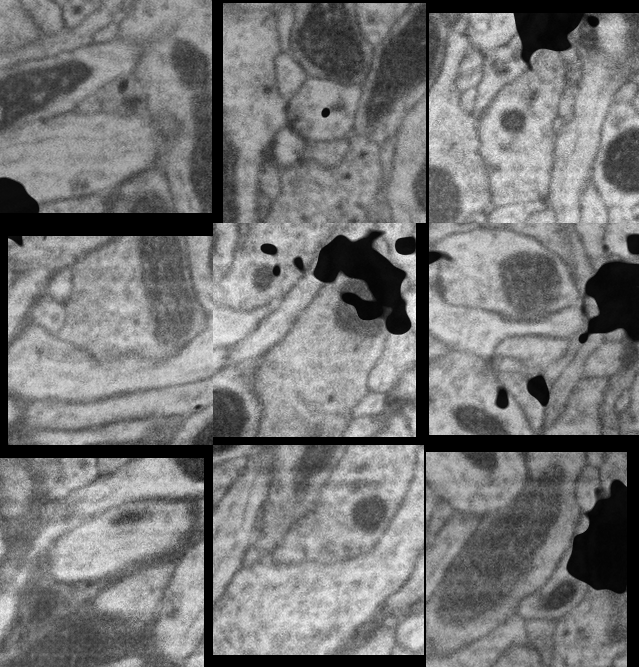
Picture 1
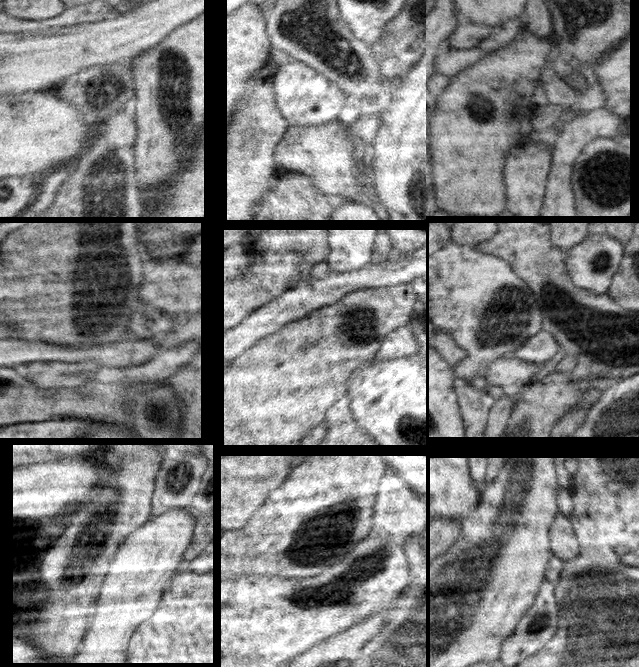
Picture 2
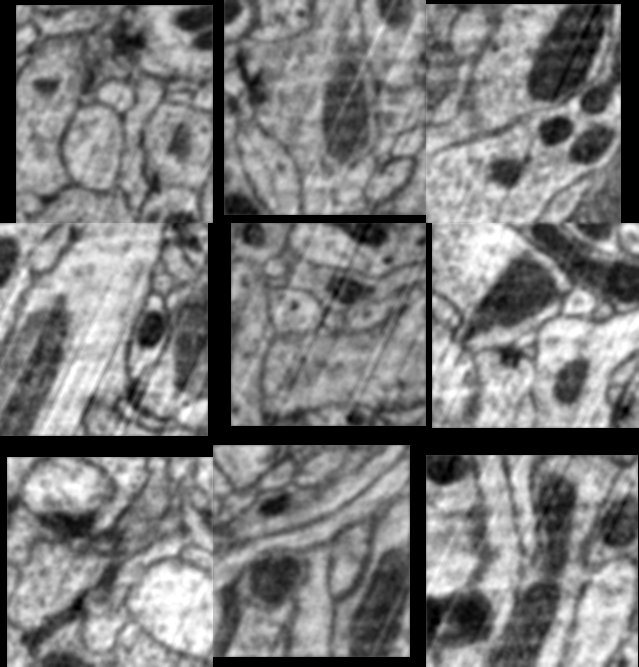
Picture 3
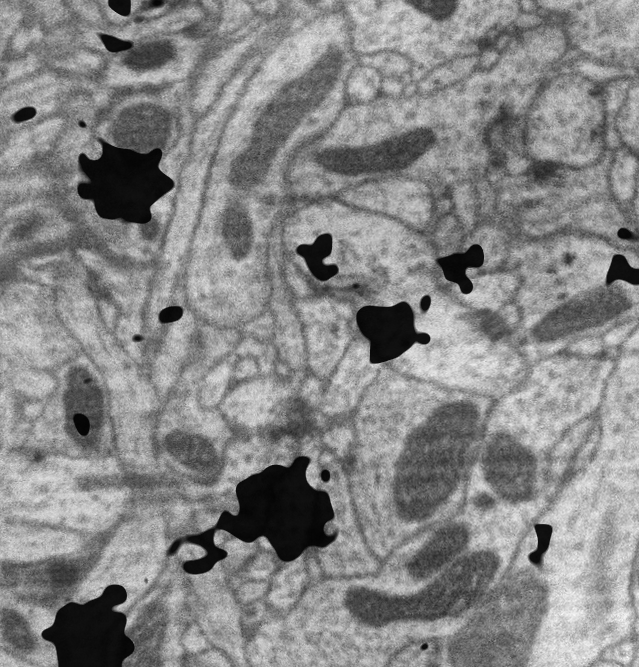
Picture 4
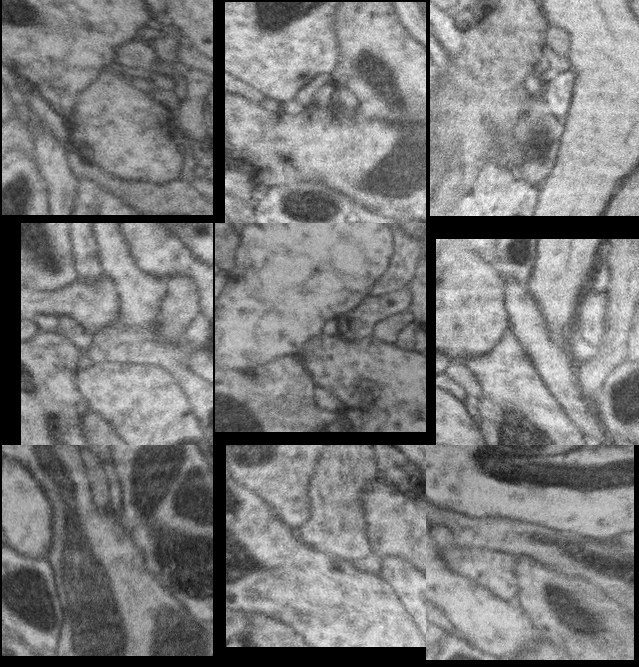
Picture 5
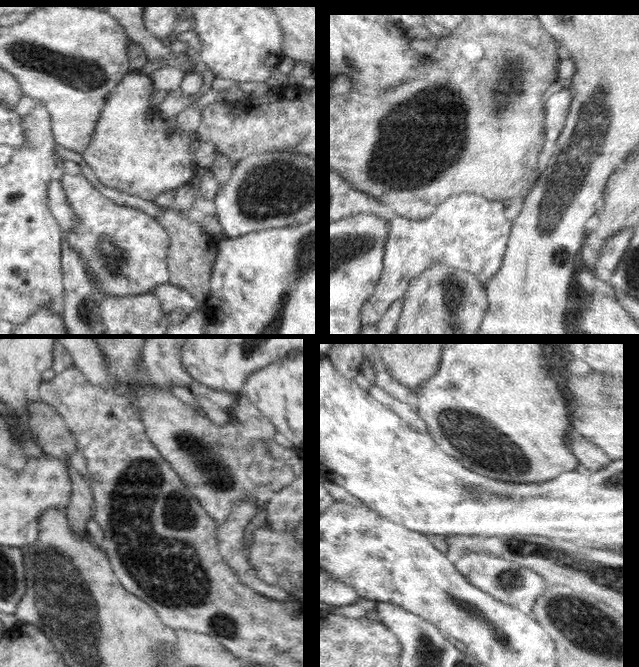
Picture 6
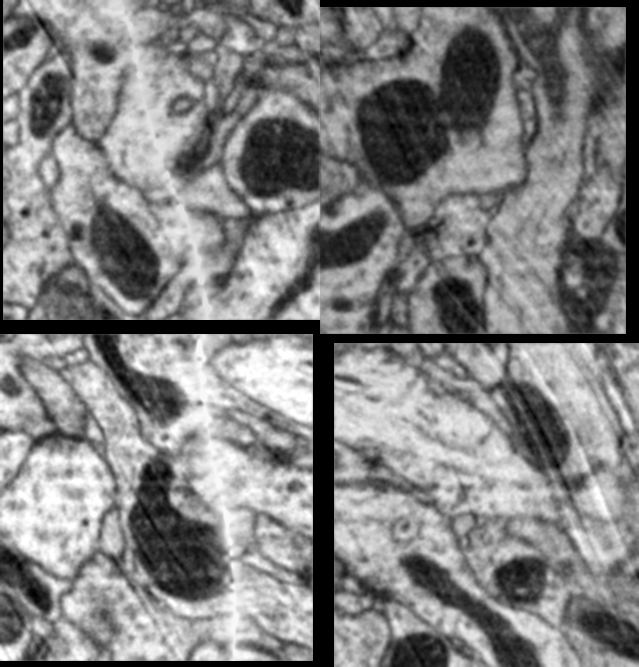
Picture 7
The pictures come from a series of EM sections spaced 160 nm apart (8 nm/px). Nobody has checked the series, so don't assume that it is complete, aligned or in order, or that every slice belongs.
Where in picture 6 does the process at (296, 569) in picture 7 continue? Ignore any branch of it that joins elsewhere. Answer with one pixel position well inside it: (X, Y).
(280, 559)

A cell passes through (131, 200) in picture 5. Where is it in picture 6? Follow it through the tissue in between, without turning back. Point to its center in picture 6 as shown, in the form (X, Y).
(191, 253)

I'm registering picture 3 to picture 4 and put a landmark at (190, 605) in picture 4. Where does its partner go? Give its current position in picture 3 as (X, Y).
(556, 647)

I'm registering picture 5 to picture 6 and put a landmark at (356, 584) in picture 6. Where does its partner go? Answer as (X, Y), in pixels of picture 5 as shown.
(369, 545)

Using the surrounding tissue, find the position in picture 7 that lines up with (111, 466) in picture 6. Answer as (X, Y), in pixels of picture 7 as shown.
(132, 457)

